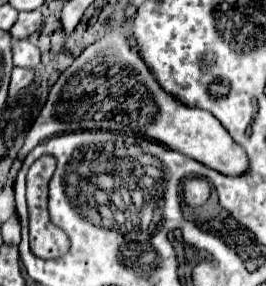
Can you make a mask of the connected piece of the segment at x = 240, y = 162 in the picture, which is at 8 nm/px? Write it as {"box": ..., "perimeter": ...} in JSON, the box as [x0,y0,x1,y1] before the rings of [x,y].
{"box":[16,29,250,177],"perimeter":[[[118,29],[106,31],[62,71],[16,157],[24,159],[40,141],[70,131],[142,131],[142,137],[154,139],[186,157],[194,157],[222,175],[238,177],[250,169],[246,151],[230,137],[224,125],[214,115],[190,109],[172,95],[166,95],[144,61],[130,49],[126,35]]]}

